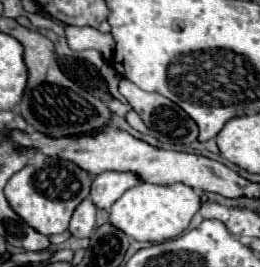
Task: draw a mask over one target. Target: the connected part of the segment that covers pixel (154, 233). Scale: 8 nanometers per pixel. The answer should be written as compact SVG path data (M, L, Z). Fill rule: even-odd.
M139 182L129 188L109 210L109 222L125 232L129 238L139 242L165 242L177 238L191 222L193 214L199 210L201 200L197 192L185 184L171 186L155 186L147 182Z

